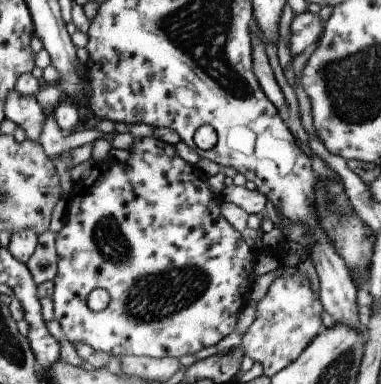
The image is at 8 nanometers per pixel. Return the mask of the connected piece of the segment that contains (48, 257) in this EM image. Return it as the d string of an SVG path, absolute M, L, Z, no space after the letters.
M47 229L42 235L38 235L36 247L30 259L26 261L26 269L30 272L36 287L45 281L53 281L56 275L58 258L54 243L56 243L56 234Z

